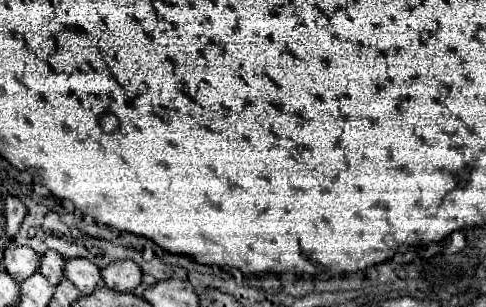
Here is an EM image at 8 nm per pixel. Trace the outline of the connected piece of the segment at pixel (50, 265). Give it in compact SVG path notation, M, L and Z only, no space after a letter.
M47 250L41 258L39 272L55 286L63 276L63 266L65 266L65 260L61 258L61 254L55 252L55 250Z

